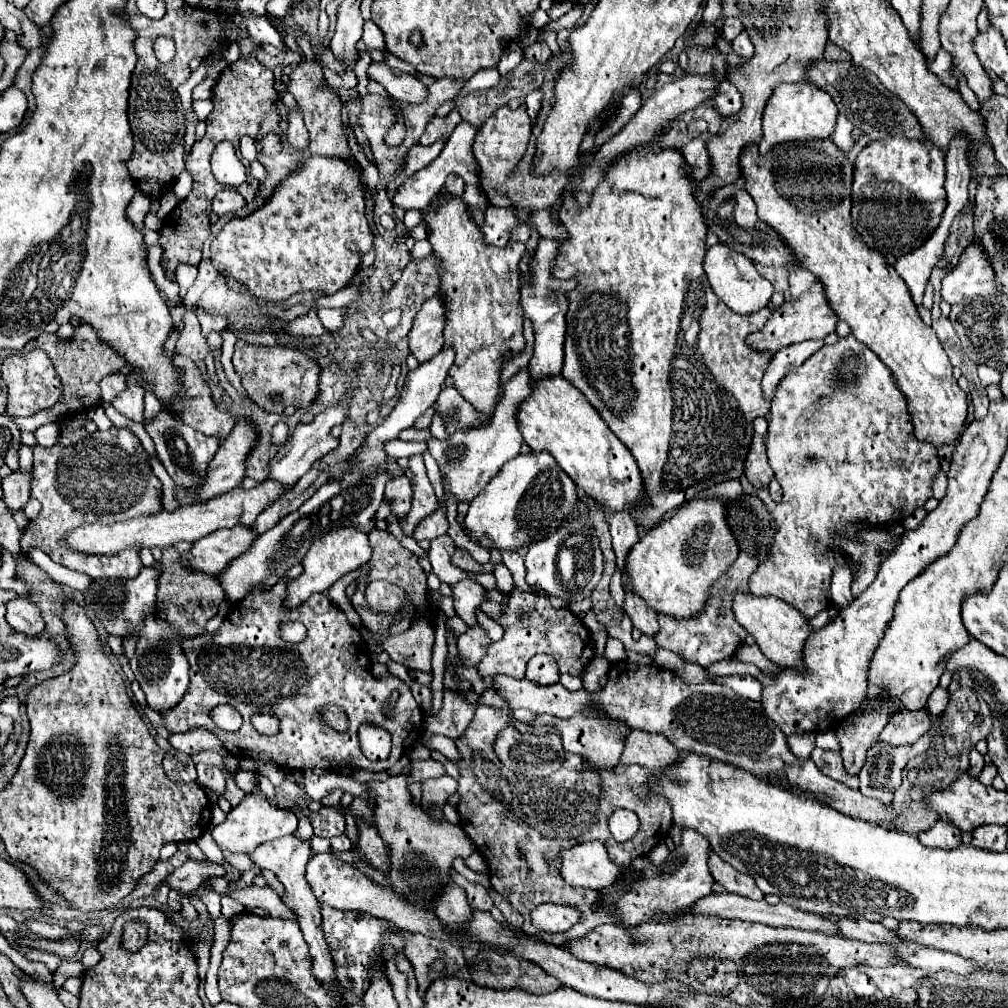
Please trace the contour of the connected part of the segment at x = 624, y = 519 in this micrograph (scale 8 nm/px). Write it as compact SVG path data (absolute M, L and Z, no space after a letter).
M628 511L624 513L608 513L608 525L610 525L610 535L612 535L612 547L616 553L616 563L624 571L624 559L630 547L638 541L638 525L630 517Z

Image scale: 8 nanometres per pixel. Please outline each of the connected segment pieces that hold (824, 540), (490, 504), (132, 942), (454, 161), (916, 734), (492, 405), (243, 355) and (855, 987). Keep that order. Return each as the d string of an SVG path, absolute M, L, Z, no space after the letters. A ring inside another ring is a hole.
M852 335L840 339L836 345L824 345L820 351L816 351L810 359L804 361L804 365L796 367L794 371L790 371L778 385L774 397L772 397L772 411L770 411L770 429L768 429L768 453L770 453L770 467L776 473L778 483L782 485L784 497L780 503L774 503L770 497L764 495L766 507L772 513L772 517L778 523L778 533L776 533L776 549L772 549L772 557L768 561L764 561L764 565L758 565L758 571L752 575L750 581L750 591L758 597L762 595L776 595L782 601L790 603L792 607L796 607L798 611L810 611L810 613L818 613L822 609L826 609L830 605L830 581L832 581L832 571L840 565L846 563L848 567L852 567L852 571L858 571L856 561L842 549L834 545L836 537L846 537L846 539L856 539L858 533L862 529L874 529L875 527L883 528L885 525L893 526L900 524L900 521L906 519L912 511L914 511L914 503L916 507L924 507L924 503L932 497L932 483L936 479L936 475L940 473L940 461L938 461L938 453L932 445L922 443L916 439L914 435L914 425L912 425L912 415L908 413L908 401L906 395L898 389L896 381L892 379L892 371L888 371L888 367L866 347L860 345Z
M542 451L520 455L516 461L508 461L504 473L500 473L500 477L496 477L496 481L492 481L484 493L478 493L472 499L464 517L464 529L474 543L482 543L482 539L488 537L492 545L502 551L514 553L522 549L524 553L530 543L542 541L556 533L564 519L568 519L568 515L576 509L578 499L574 481L558 467L550 453Z
M130 921L124 927L122 947L128 951L136 951L136 949L140 949L140 945L144 945L144 941L146 941L146 925L140 921Z
M466 121L458 123L456 129L452 131L450 139L446 141L446 147L442 149L442 153L424 169L416 171L412 177L408 177L396 191L392 203L402 207L404 211L410 211L410 209L420 209L424 211L428 207L428 203L432 201L432 197L436 197L440 191L442 191L442 185L444 185L444 179L450 175L450 173L458 173L466 185L476 185L479 183L479 168L476 163L476 159L472 153L472 141L474 141L474 135L476 135L476 129L472 129L472 125L468 125Z
M926 709L918 711L900 711L888 721L884 731L878 735L878 743L888 745L912 745L916 743L924 733L928 733L932 725L932 719Z
M446 197L446 201L440 201L440 209L436 213L424 213L424 221L428 223L430 237L434 253L440 257L440 269L442 269L442 287L440 293L448 299L448 321L444 329L444 345L452 347L456 351L454 365L450 367L448 377L454 381L454 387L460 395L472 407L476 413L482 415L482 425L490 423L490 417L496 409L498 399L498 387L500 387L500 375L502 367L518 357L524 351L524 335L522 335L522 303L520 303L520 271L518 263L520 257L526 253L526 247L522 243L514 243L514 247L492 247L482 243L482 233L478 231L476 223L468 217L468 211L460 197Z
M246 341L236 343L234 351L234 371L242 373L242 385L248 391L248 395L268 413L282 415L286 407L296 409L310 409L310 405L316 401L320 393L320 365L316 359L312 359L306 351L300 349L282 349L282 347L262 347L262 345L250 345ZM280 393L280 403L272 403L270 395Z
M848 969L846 975L844 975L844 981L860 997L872 997L874 991L876 991L874 981L860 969Z

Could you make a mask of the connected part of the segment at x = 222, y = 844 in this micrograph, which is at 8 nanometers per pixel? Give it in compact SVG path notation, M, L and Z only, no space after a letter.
M254 791L254 793L246 795L244 803L240 803L226 815L224 823L212 825L210 835L214 837L214 841L218 843L218 847L222 851L250 855L256 851L256 847L260 847L266 841L272 841L272 839L278 839L284 835L292 835L296 831L296 827L298 827L298 819L294 813L290 813L286 809L278 809L276 805L268 803L268 799L264 797L262 791Z

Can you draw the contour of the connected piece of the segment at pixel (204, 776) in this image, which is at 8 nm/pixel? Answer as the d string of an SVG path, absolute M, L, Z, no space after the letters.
M198 763L196 771L198 771L198 783L204 789L212 791L216 797L224 795L224 773L220 773L220 769L216 769L216 765Z

